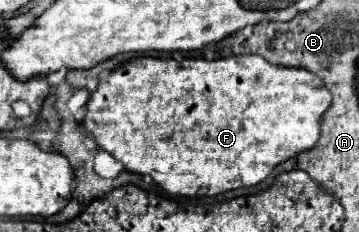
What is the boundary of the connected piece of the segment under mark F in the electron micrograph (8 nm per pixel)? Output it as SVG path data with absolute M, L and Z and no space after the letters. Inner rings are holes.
M230 55L222 59L209 60L205 58L186 58L182 63L174 59L154 59L154 57L138 57L132 63L126 63L122 69L106 73L100 77L98 89L90 93L88 101L88 113L84 119L84 125L94 133L98 147L108 151L114 159L124 163L128 171L134 171L138 175L150 175L168 195L182 195L182 197L196 197L196 195L216 195L230 189L240 187L252 187L258 185L262 179L266 179L272 169L286 159L312 149L318 143L320 131L322 131L322 117L326 109L332 105L332 95L326 89L324 81L306 69L290 69L286 65L270 65L264 57L258 55Z

